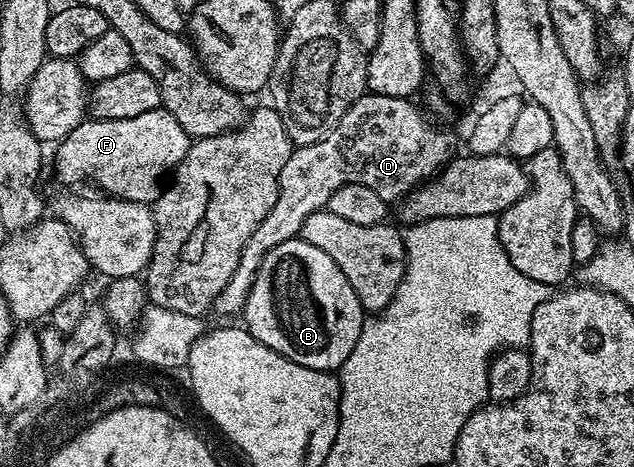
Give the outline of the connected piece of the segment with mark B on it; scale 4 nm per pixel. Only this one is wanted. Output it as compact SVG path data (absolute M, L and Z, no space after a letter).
M293 239L286 243L278 243L274 251L262 259L258 267L258 275L250 287L250 295L244 304L242 314L243 328L247 329L258 343L266 343L270 351L278 351L286 359L294 363L302 363L302 367L310 367L318 371L331 373L339 370L342 363L354 351L354 343L358 343L358 335L362 335L366 310L358 299L354 287L350 287L350 279L338 271L338 263L311 243Z

